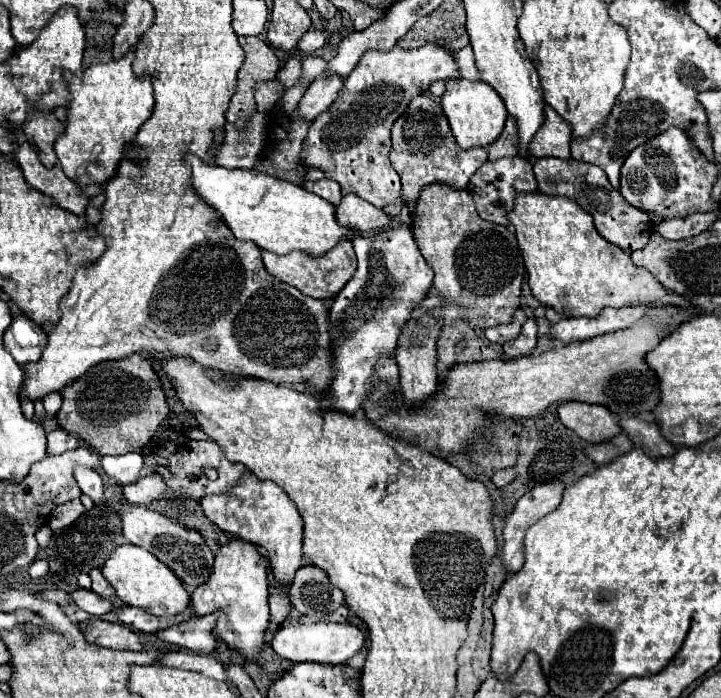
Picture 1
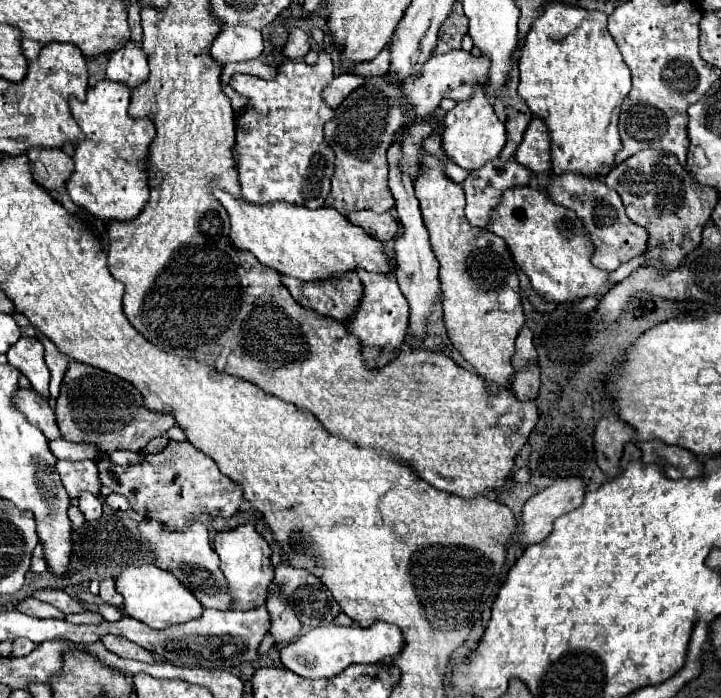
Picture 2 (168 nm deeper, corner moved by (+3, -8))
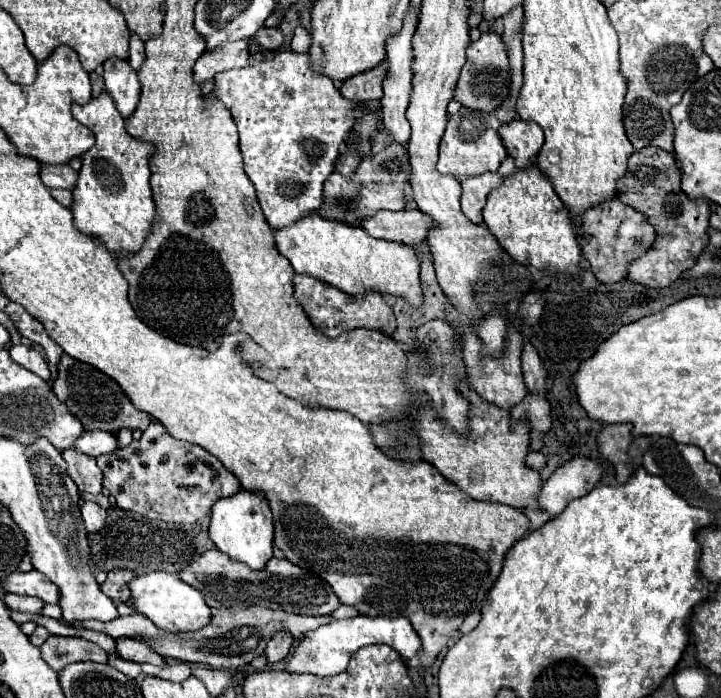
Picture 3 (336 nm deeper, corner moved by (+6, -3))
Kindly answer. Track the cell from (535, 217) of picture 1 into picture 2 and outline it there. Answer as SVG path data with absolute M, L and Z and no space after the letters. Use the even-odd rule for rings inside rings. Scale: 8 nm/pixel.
M529 186L505 190L489 230L507 242L515 264L529 276L535 292L549 302L563 304L587 296L601 298L613 286L609 272L595 268L591 262L593 244L583 228L583 220L571 208L547 200L543 190Z

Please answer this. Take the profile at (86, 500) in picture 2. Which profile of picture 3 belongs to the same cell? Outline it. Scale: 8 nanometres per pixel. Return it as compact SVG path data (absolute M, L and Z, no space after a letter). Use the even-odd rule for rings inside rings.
M86 501L82 505L82 519L86 523L86 529L90 533L96 533L104 527L104 521L106 521L106 511L102 507L98 507L94 501Z

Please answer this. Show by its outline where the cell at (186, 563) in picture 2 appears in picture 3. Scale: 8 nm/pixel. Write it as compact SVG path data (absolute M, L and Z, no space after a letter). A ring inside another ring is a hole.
M210 549L196 557L182 573L180 579L196 587L210 607L228 607L228 609L246 609L246 607L268 607L282 609L300 615L330 615L338 605L338 597L332 587L318 575L308 573L302 567L296 567L288 559L272 557L262 571L250 571L244 563L230 559L218 549Z

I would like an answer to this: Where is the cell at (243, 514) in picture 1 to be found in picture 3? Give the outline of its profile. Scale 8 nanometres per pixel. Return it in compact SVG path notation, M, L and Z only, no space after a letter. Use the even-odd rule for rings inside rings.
M278 631L278 633L270 639L270 643L268 643L266 651L264 651L264 655L266 655L266 659L268 659L268 667L272 667L274 663L286 659L290 647L292 647L292 637L286 635L284 631Z

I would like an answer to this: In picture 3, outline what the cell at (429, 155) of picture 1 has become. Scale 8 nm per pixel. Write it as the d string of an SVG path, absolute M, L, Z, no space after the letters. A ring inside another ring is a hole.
M410 9L406 13L406 19L404 19L404 27L398 35L390 37L388 39L388 45L386 45L386 61L390 63L390 69L388 69L388 77L384 81L384 97L382 97L382 121L386 125L386 129L394 135L394 139L398 143L402 143L404 147L408 147L408 139L410 139L410 123L406 119L406 109L408 109L408 99L410 99L410 89L412 89L412 35L416 31L416 23L418 23L418 17L416 17L416 11Z

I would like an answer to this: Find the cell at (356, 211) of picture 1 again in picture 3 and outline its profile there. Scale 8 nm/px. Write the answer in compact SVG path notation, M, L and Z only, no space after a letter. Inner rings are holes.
M418 209L416 211L378 211L374 217L366 219L362 227L368 231L368 235L378 239L418 245L426 241L430 227L436 227L436 223L430 221L430 217Z

